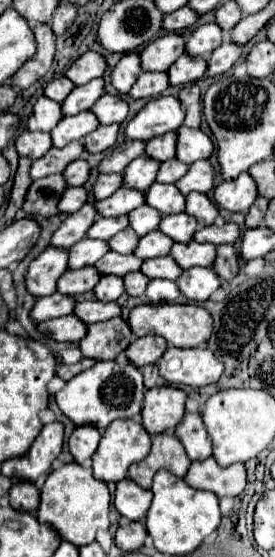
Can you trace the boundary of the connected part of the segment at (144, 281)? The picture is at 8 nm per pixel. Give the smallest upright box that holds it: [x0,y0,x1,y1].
[123,272,149,296]

